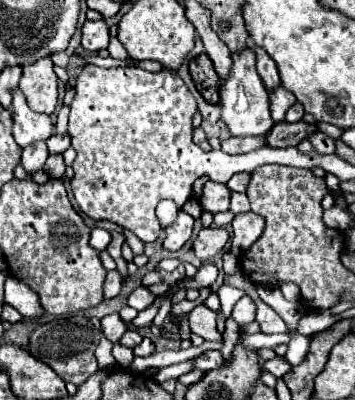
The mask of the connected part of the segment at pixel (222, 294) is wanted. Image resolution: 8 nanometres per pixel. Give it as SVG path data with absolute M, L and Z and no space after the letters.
M220 286L218 290L216 290L216 296L220 298L220 304L222 304L222 312L224 314L230 314L230 310L232 310L232 306L234 306L234 302L238 300L238 298L242 298L244 296L244 292L242 290L238 290L238 288L232 288L232 286Z

